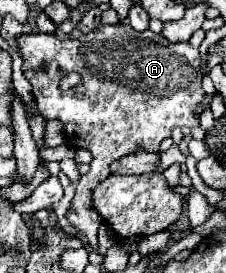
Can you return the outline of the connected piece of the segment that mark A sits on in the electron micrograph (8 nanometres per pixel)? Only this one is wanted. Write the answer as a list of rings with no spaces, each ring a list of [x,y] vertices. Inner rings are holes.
[[[128,23],[118,25],[100,25],[96,31],[82,35],[80,39],[58,39],[54,33],[34,33],[34,35],[20,35],[18,47],[24,59],[24,75],[32,83],[32,95],[36,97],[38,111],[46,119],[60,119],[64,123],[66,143],[72,147],[84,147],[92,153],[94,161],[90,165],[90,171],[82,175],[76,195],[70,201],[70,209],[66,213],[66,219],[72,227],[82,231],[88,239],[88,243],[96,249],[96,233],[102,223],[100,215],[92,207],[90,193],[92,189],[108,177],[108,165],[124,155],[130,155],[138,149],[138,145],[144,151],[158,151],[162,139],[172,135],[172,129],[176,127],[198,127],[200,117],[196,115],[196,107],[206,99],[206,93],[202,91],[202,73],[200,73],[200,55],[198,49],[194,49],[190,43],[168,43],[168,39],[162,37],[162,33],[154,31],[132,31]],[[38,65],[46,65],[46,73],[32,75],[32,69]],[[60,69],[78,71],[82,75],[82,81],[78,87],[60,91]]]

